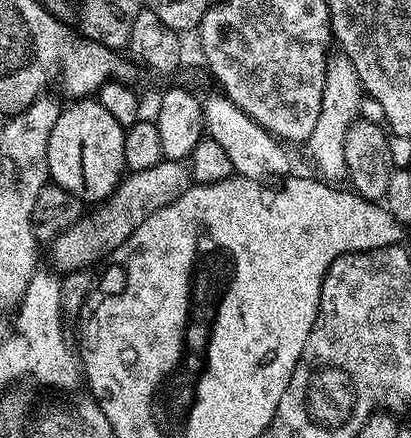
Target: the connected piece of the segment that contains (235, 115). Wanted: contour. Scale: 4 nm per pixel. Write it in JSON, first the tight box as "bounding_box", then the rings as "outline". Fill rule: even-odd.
{"bounding_box":[201,94,290,178],"outline":[[[223,94],[216,95],[209,97],[206,95],[201,101],[201,109],[205,119],[205,131],[207,136],[217,142],[220,149],[227,154],[231,160],[234,173],[239,176],[246,176],[247,178],[284,177],[290,171],[289,156],[285,153],[286,145],[269,133],[266,128],[259,126],[254,117],[243,114],[243,110],[239,110],[235,106],[235,102],[231,102]]]}

